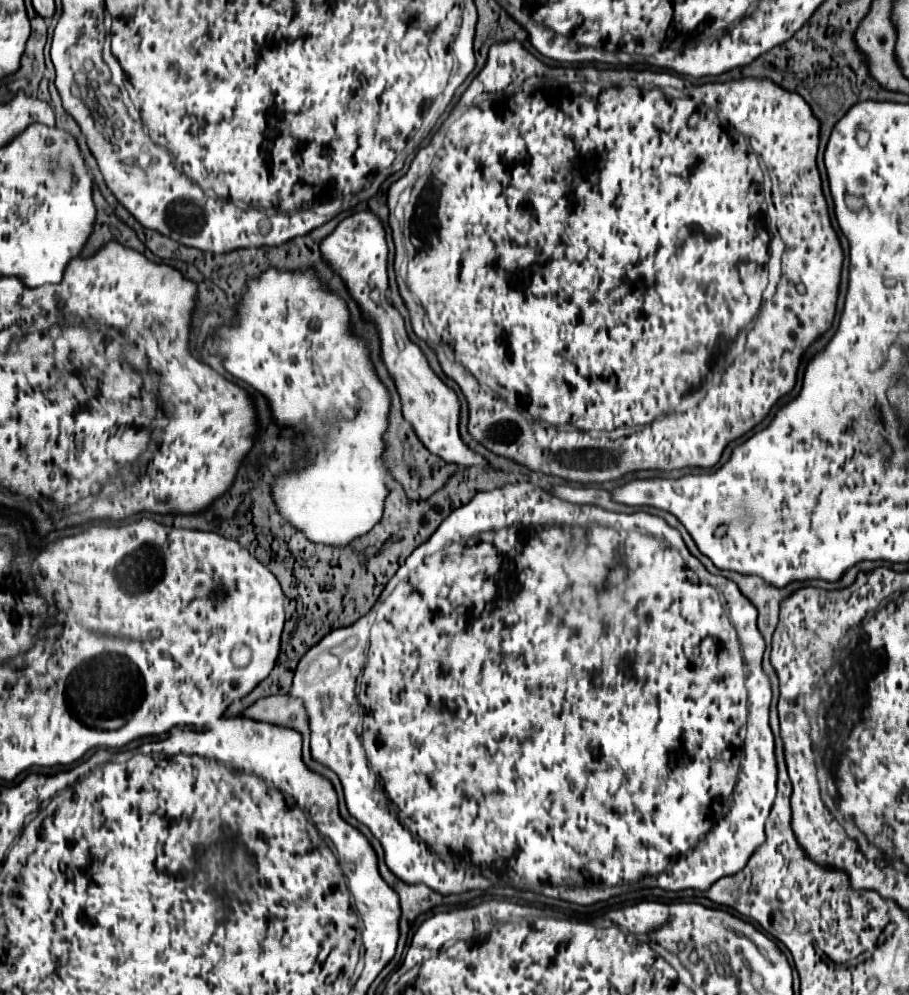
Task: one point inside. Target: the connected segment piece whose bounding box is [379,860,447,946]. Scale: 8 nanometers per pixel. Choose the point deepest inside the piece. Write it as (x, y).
(416, 899)

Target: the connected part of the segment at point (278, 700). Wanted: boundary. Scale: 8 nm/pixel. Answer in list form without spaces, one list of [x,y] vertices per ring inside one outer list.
[[[291,694],[261,698],[245,710],[245,716],[301,730],[303,746],[309,744],[309,722],[305,718],[305,706],[299,698],[293,698]]]

